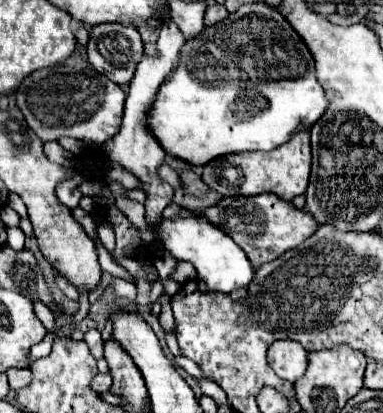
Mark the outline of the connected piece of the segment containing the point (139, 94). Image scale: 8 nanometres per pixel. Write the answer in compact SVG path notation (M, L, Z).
M167 18L161 24L161 34L157 40L157 56L145 56L137 64L137 70L135 70L135 76L129 84L129 92L127 92L127 100L125 100L125 116L123 116L121 130L117 136L113 136L113 140L107 140L103 146L111 160L119 162L123 168L127 168L131 174L135 174L143 182L143 190L149 194L147 202L145 202L145 218L151 226L155 226L163 220L161 218L163 208L173 200L173 186L169 186L167 182L163 182L157 176L157 168L165 160L165 150L161 148L161 144L157 142L157 138L149 130L149 110L151 110L153 100L159 92L159 86L177 68L183 44L185 44L185 38L183 38L181 30L177 28L177 24L173 20Z

